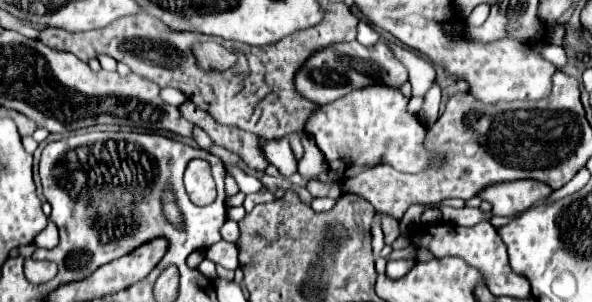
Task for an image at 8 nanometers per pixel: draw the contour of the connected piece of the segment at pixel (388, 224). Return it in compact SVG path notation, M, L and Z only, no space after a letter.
M382 214L382 230L384 230L386 244L392 244L400 236L400 224L386 214Z

